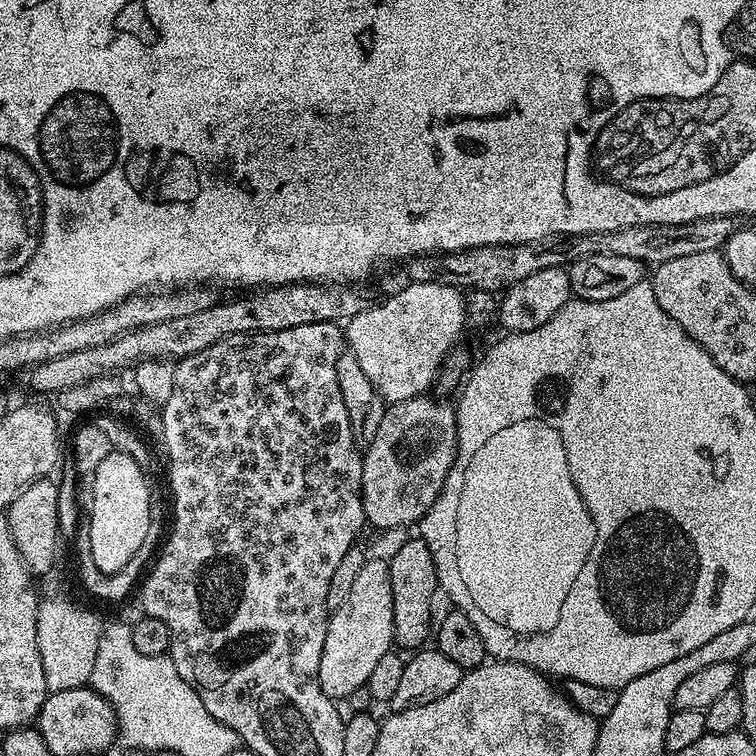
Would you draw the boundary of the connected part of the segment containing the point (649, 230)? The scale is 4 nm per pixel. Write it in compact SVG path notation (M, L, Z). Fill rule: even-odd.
M715 216L685 224L635 224L629 228L620 228L616 232L595 232L585 236L535 240L529 244L518 244L516 273L520 280L530 278L530 274L538 270L568 266L573 260L581 260L594 254L622 254L646 266L655 266L662 262L670 262L670 258L682 258L686 254L702 254L702 250L715 252L723 249L730 236L741 227L741 221L735 216Z

